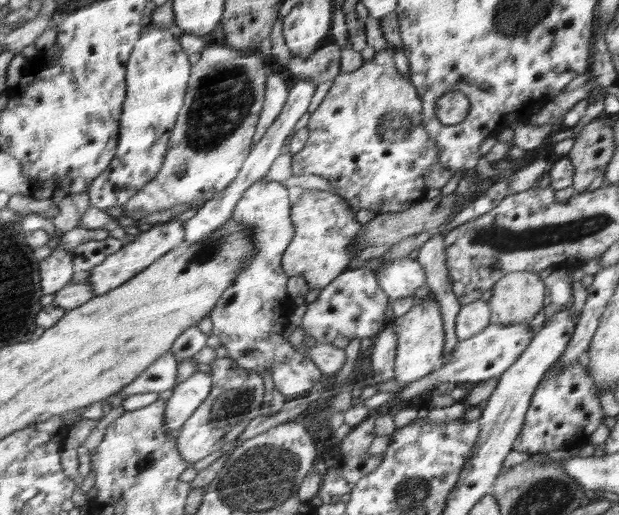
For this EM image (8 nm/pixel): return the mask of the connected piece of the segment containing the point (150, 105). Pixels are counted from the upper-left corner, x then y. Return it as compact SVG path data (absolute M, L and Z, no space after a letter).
M153 26L145 31L145 36L139 41L131 56L128 66L128 84L132 92L128 94L127 104L124 110L122 137L120 142L120 156L116 156L116 162L112 162L102 176L98 176L92 184L89 193L94 207L107 211L112 206L126 208L126 205L150 184L152 179L158 177L158 172L164 167L164 161L170 151L170 139L172 131L179 122L180 113L183 111L188 88L191 86L191 78L194 66L190 62L190 53L183 48L178 39L178 34L172 30Z

